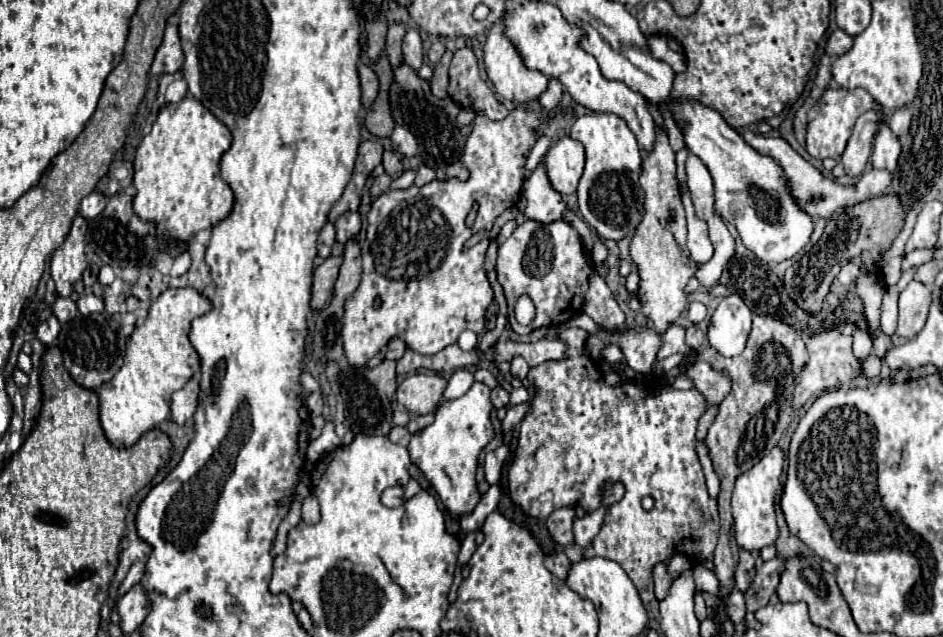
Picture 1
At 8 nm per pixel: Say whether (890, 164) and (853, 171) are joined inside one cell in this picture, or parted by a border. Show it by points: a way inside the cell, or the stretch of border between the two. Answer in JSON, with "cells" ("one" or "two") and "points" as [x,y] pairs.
{"cells":"two","points":[[869,166],[869,160],[872,156],[873,140],[875,139],[875,134],[877,134],[877,130],[879,130],[881,125]]}

